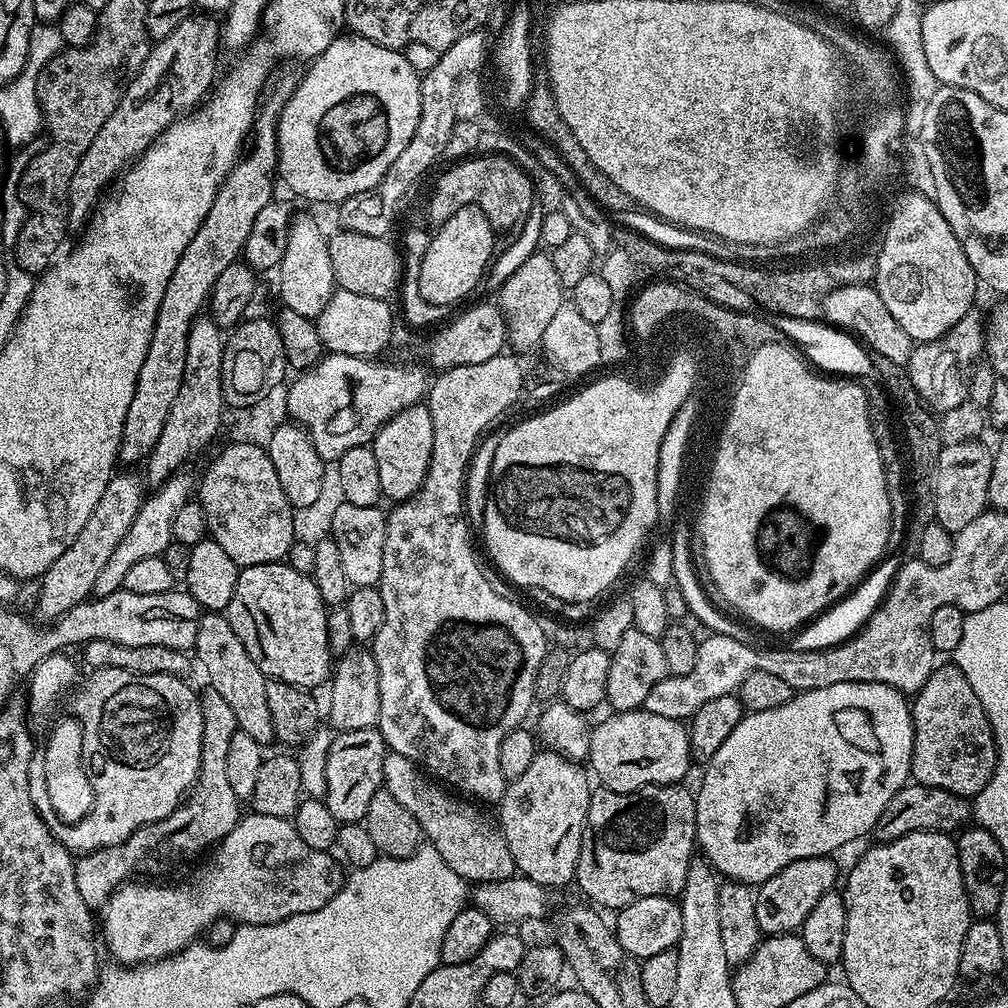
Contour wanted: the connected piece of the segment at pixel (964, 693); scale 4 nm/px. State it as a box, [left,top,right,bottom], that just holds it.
[911,662,996,798]

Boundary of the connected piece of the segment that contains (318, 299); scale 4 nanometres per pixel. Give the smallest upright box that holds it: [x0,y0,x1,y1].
[276,215,336,320]

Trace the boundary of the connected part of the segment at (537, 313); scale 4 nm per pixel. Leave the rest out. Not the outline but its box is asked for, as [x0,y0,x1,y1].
[498,250,566,354]

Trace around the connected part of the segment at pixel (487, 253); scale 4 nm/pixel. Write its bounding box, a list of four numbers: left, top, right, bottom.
[418,208,494,306]

